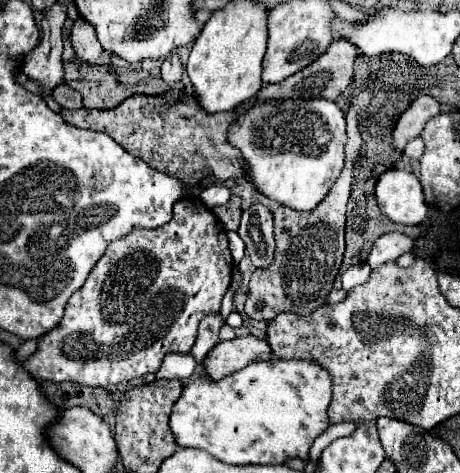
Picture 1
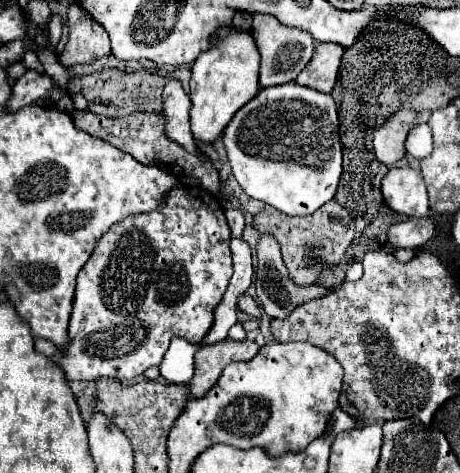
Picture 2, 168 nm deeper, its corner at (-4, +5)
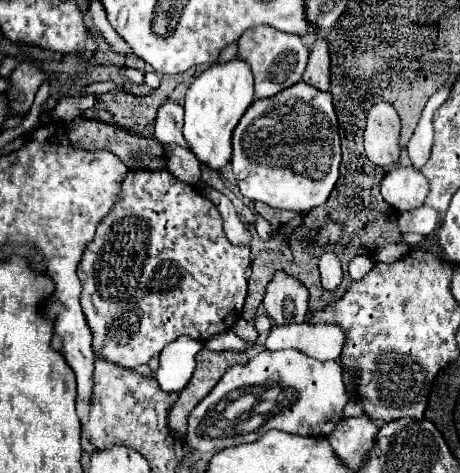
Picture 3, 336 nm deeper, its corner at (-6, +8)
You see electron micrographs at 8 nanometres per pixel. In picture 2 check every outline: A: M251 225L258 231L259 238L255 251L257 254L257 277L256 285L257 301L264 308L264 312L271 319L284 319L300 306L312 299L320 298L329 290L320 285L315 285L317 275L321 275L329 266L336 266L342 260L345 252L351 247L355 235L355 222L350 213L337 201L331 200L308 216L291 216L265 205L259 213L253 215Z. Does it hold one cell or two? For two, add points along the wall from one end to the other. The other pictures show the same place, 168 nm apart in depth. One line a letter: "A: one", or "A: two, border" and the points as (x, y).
A: two, border (259, 234), (269, 233), (272, 236), (293, 280), (300, 285), (314, 284)

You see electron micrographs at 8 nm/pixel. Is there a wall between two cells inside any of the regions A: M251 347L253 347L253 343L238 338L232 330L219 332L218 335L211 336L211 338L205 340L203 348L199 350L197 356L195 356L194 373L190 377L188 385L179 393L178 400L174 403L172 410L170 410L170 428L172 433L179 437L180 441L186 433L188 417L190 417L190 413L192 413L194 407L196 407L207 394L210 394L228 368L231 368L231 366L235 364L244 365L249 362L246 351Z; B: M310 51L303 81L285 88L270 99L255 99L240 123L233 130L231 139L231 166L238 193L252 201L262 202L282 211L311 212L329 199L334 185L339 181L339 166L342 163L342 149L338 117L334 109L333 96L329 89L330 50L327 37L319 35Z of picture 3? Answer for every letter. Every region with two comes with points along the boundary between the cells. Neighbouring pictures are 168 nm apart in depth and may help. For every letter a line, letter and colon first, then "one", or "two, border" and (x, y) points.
A: two, border (204, 346), (214, 351), (226, 349), (245, 351)
B: two, border (302, 81), (310, 83), (318, 89), (328, 91)

